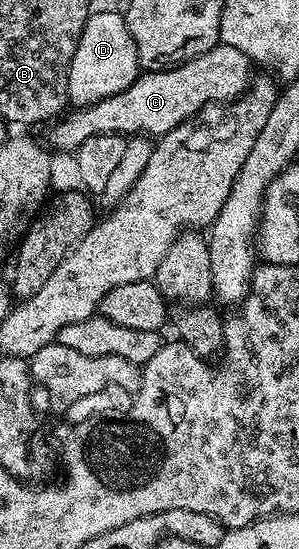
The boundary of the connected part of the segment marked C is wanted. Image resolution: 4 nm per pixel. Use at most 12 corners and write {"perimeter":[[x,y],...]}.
{"perimeter":[[219,42],[63,114],[51,143],[159,137],[242,96],[246,53]]}

